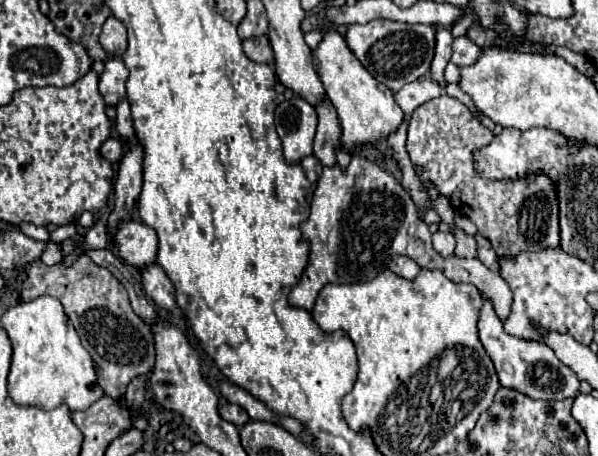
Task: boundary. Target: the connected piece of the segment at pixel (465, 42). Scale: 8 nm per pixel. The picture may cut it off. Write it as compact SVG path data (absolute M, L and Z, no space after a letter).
M460 36L460 38L456 38L454 44L452 44L452 62L454 62L456 66L474 64L476 58L480 56L480 52L482 52L482 50L480 50L474 42L470 42L466 36Z

